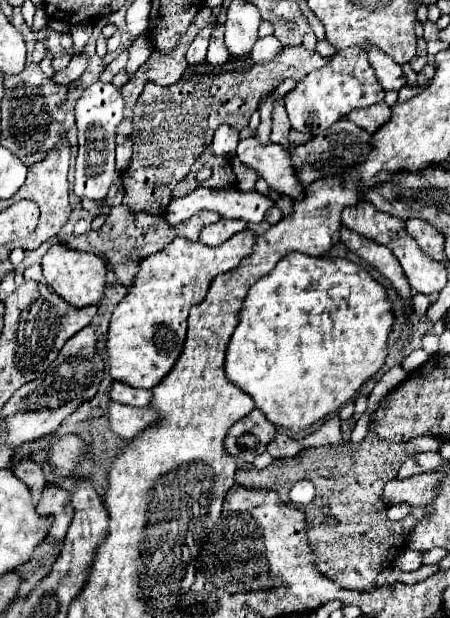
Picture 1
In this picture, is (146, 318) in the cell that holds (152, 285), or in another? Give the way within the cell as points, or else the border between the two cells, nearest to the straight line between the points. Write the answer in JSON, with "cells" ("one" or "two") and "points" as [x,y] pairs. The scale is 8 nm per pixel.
{"cells":"one","points":[[140,297]]}

